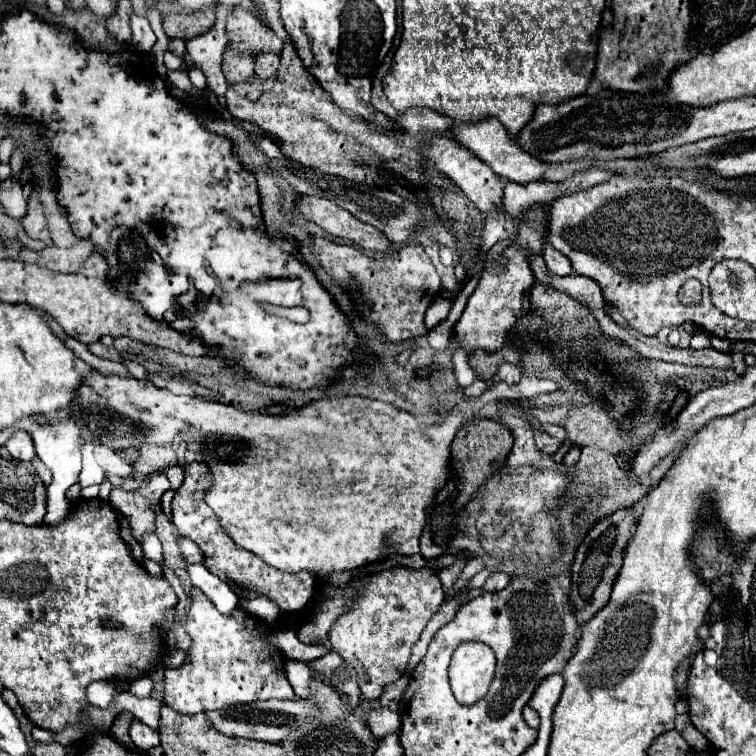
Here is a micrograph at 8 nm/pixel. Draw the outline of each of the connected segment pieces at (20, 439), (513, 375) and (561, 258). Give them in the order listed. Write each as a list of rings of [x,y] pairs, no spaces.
[[[16,432],[8,442],[6,442],[6,450],[18,458],[18,460],[26,460],[32,462],[36,458],[34,452],[34,442],[30,440],[30,436],[26,432]]]
[[[502,364],[500,368],[498,368],[498,376],[500,376],[500,380],[504,380],[504,382],[508,382],[508,384],[514,384],[514,382],[518,382],[520,380],[520,368],[518,366],[512,366],[512,364]]]
[[[546,246],[542,256],[546,256],[546,268],[550,274],[556,274],[556,276],[570,276],[572,274],[572,266],[570,266],[568,258],[564,254],[560,254],[558,250]]]

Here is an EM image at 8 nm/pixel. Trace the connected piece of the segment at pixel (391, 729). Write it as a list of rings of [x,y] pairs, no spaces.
[[[380,708],[380,710],[370,710],[368,712],[368,724],[372,734],[378,740],[384,740],[384,736],[394,734],[400,730],[400,716],[398,712],[390,710],[390,708]]]

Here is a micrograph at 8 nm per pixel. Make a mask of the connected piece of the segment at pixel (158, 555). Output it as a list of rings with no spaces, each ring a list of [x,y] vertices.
[[[154,532],[144,534],[144,536],[142,536],[142,540],[140,540],[140,546],[142,546],[142,550],[144,550],[144,556],[146,556],[146,558],[156,560],[156,562],[160,562],[160,560],[162,560],[162,546],[160,546],[160,540],[156,538],[156,534],[154,534]]]

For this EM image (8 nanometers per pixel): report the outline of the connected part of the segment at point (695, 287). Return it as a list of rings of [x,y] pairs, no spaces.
[[[688,280],[682,288],[680,288],[680,302],[684,304],[698,304],[700,302],[700,284],[696,280]]]

